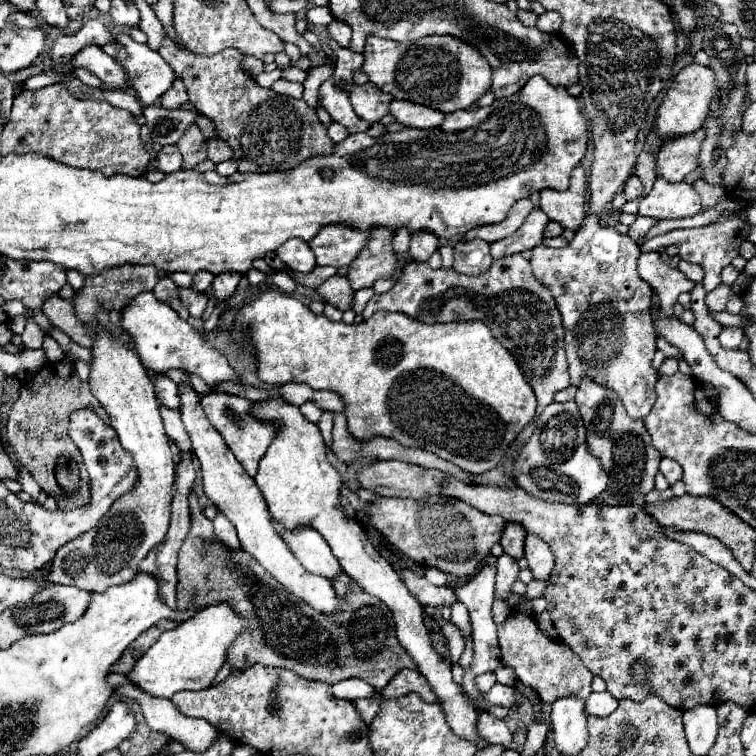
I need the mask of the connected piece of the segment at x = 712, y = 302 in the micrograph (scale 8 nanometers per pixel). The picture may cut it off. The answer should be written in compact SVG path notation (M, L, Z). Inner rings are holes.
M725 282L719 284L715 288L715 292L709 292L707 294L707 306L711 308L711 312L723 312L725 310L725 304L727 304L727 300L729 300L731 294L733 294L733 290Z

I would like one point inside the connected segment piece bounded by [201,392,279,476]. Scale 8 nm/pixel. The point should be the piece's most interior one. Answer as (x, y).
(248, 437)

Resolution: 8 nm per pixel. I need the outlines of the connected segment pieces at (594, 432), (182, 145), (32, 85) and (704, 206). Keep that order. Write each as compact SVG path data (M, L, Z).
M585 376L577 386L575 402L579 406L583 424L587 428L587 448L601 462L609 476L607 492L613 500L627 504L645 504L645 496L653 490L655 474L659 472L661 456L651 446L651 436L641 420L631 420L619 402L617 394Z
M193 124L187 128L185 136L177 144L181 156L183 156L183 166L181 170L193 170L199 162L207 160L207 138L203 136L201 128Z
M39 74L36 76L31 76L31 78L27 78L27 80L25 80L21 86L23 86L23 90L37 90L52 84L53 80L51 80L49 76Z
M698 179L693 183L693 187L697 193L700 193L701 198L701 212L713 208L719 198L725 194L725 190L721 186L711 186L702 179Z

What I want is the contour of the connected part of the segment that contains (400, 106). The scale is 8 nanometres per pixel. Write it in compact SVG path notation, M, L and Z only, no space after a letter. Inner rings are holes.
M393 100L391 102L391 112L389 112L397 122L409 128L435 128L443 124L445 114L439 110L431 110L429 106L413 104L413 102L401 102Z

